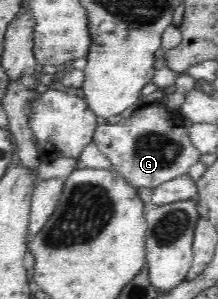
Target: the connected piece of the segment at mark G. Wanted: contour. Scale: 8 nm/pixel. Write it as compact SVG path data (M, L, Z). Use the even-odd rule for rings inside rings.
M154 102L127 112L121 118L96 125L91 141L111 162L111 167L135 188L157 188L177 176L189 174L201 153L192 144L185 127L181 106L171 109L163 102Z

